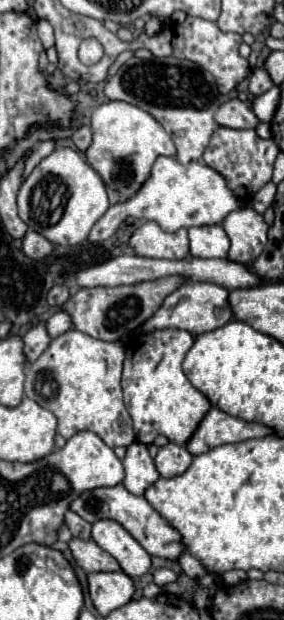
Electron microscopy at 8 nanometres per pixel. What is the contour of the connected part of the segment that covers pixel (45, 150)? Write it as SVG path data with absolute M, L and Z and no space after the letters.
M53 139L39 143L39 145L35 147L35 151L31 153L31 157L25 161L25 173L23 173L23 177L27 177L27 175L33 171L33 167L35 167L43 157L51 155L51 153L53 153L53 149L55 149L55 141L53 141Z

